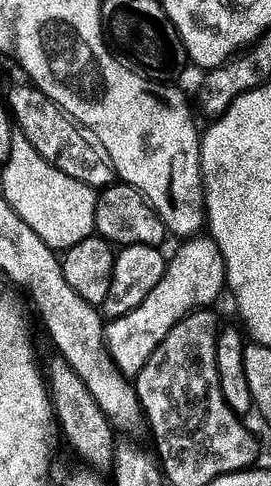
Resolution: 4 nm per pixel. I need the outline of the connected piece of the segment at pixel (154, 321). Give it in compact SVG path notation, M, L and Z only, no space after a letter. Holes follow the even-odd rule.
M190 238L173 257L169 257L164 278L160 278L160 286L132 310L132 314L122 316L116 323L106 324L106 349L116 366L127 378L137 378L142 373L148 358L172 334L179 322L192 315L209 309L227 291L226 263L220 254L218 244L212 238ZM118 336L122 341L118 344Z

